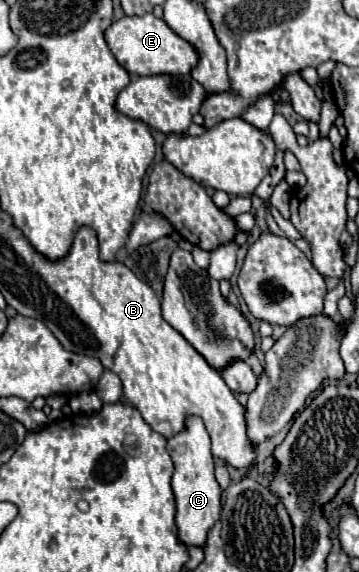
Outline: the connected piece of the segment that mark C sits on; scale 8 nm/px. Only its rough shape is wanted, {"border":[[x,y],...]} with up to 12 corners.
{"border":[[186,416],[168,438],[176,526],[204,546],[220,516],[210,436]]}

